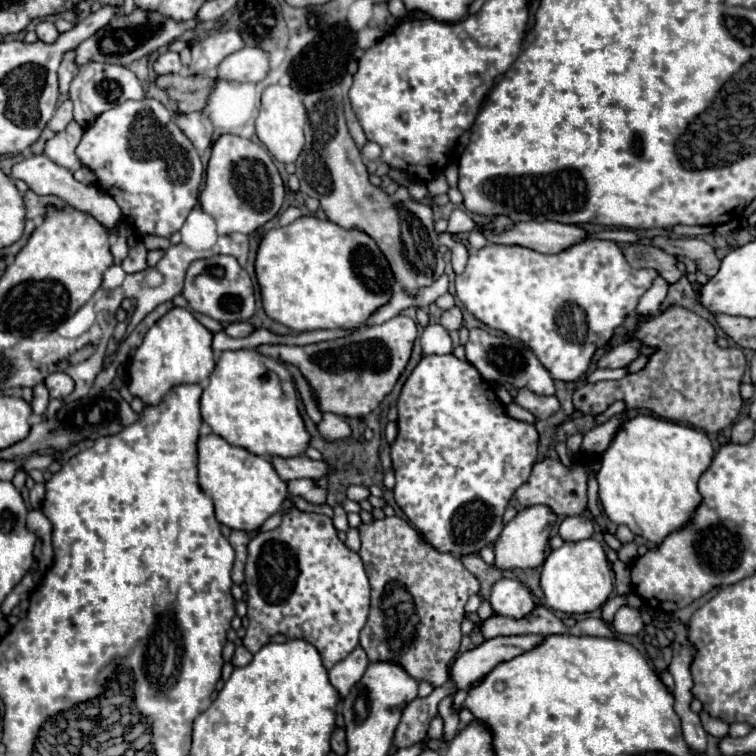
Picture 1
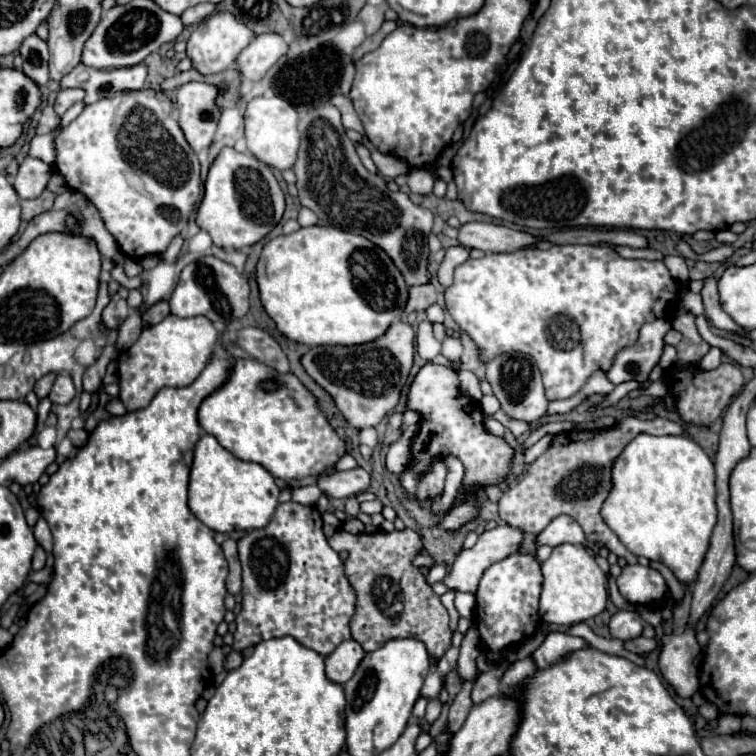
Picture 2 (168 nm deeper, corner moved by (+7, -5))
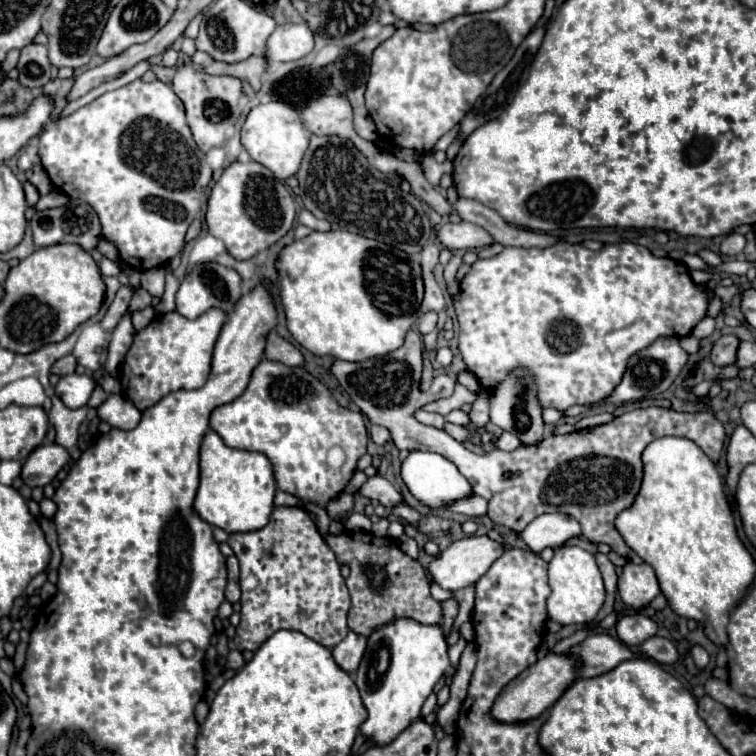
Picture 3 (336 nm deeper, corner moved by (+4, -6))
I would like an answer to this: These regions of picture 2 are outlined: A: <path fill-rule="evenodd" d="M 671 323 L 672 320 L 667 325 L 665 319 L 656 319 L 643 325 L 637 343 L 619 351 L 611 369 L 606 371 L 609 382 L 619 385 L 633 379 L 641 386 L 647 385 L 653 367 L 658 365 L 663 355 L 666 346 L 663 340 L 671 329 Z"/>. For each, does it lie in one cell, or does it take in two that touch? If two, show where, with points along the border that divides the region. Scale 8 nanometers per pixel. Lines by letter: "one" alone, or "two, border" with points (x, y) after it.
A: one

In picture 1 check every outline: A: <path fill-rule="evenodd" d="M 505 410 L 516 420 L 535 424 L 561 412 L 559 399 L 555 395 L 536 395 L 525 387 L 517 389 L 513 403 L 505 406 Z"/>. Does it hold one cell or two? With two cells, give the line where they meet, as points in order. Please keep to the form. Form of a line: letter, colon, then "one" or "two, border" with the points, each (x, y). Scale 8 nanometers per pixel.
A: two, border (513, 403), (518, 403), (528, 410), (537, 420)

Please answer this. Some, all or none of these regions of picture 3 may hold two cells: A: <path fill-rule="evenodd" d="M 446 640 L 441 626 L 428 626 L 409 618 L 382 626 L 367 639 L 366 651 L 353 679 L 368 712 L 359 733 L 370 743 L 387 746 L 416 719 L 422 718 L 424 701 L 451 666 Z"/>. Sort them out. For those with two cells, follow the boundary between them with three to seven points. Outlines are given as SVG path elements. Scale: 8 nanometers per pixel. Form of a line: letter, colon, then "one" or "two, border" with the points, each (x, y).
A: one

